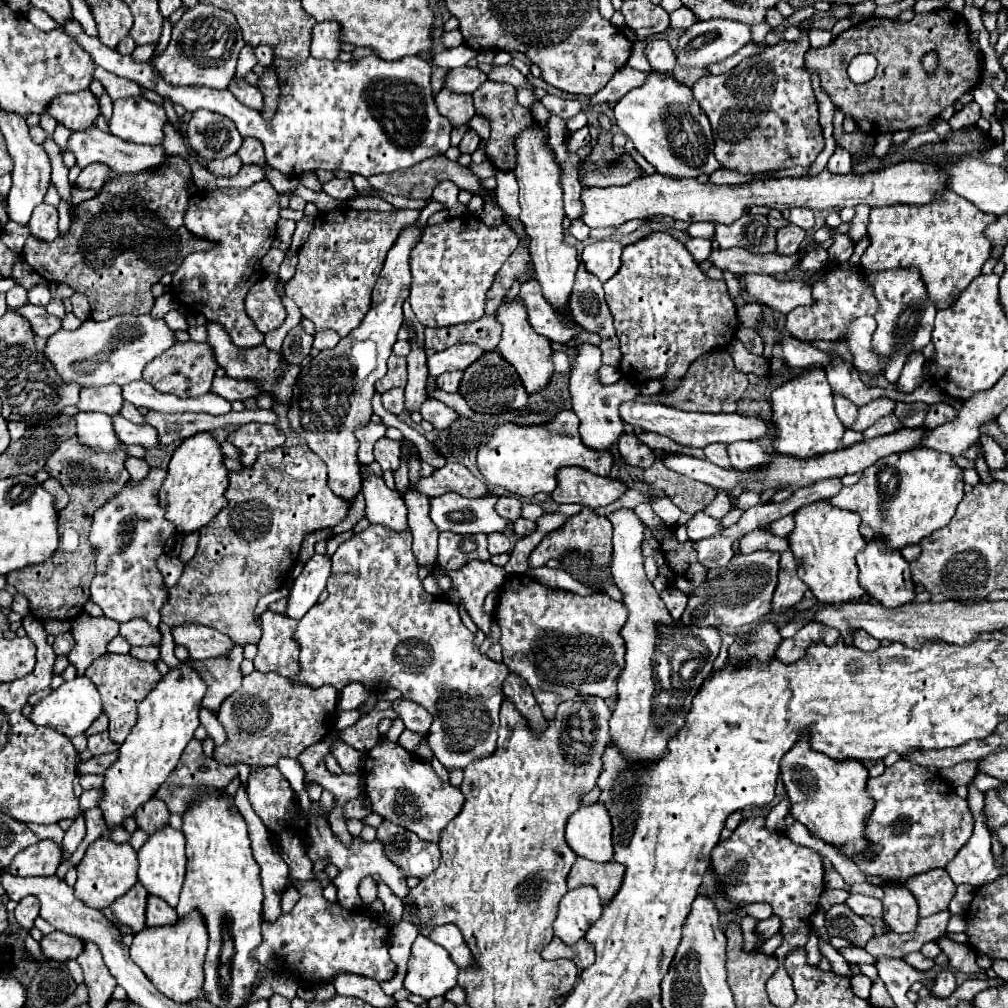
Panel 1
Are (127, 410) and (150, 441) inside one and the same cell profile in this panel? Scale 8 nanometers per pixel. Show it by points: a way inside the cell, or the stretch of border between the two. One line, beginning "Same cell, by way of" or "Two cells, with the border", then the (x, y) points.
Two cells, with the border (119, 415), (124, 416), (126, 419), (128, 419), (128, 421), (131, 421), (133, 424), (136, 425), (147, 424)

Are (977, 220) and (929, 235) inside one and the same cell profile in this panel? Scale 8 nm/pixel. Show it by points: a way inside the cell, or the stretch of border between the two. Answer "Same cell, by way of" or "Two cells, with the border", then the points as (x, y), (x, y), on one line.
Same cell, by way of (951, 228)

